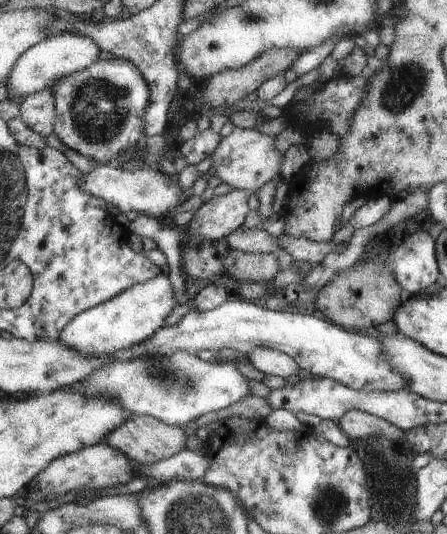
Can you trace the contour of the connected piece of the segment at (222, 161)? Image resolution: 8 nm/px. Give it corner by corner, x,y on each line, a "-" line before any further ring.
234,127
213,150
209,170
214,172
221,183
228,184
232,189
254,193
281,175
284,156
275,149
274,139
274,136
261,134
254,129

